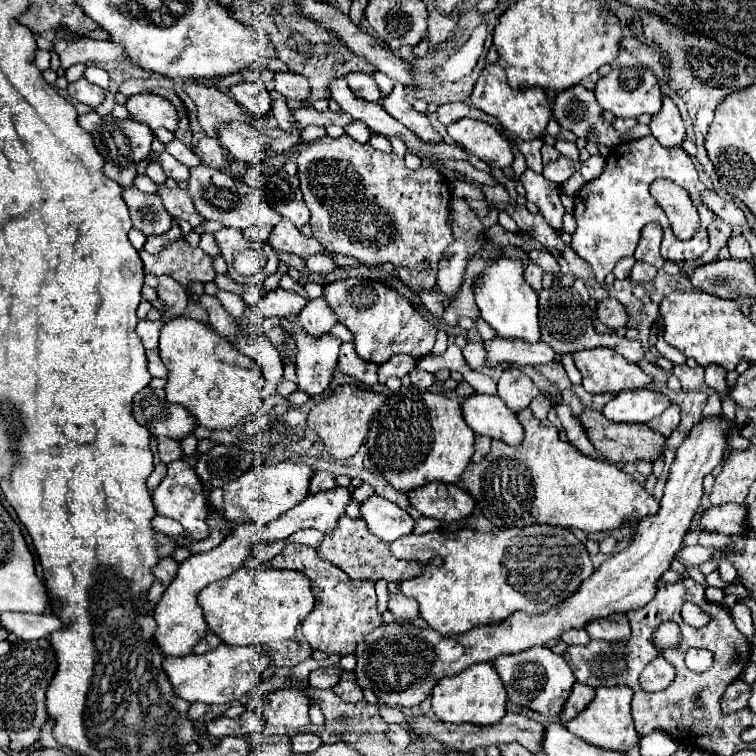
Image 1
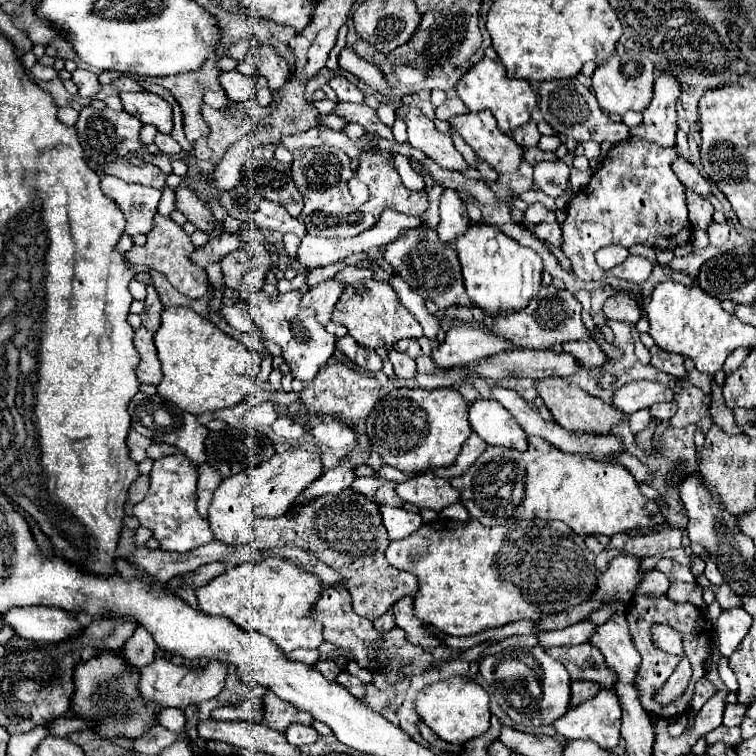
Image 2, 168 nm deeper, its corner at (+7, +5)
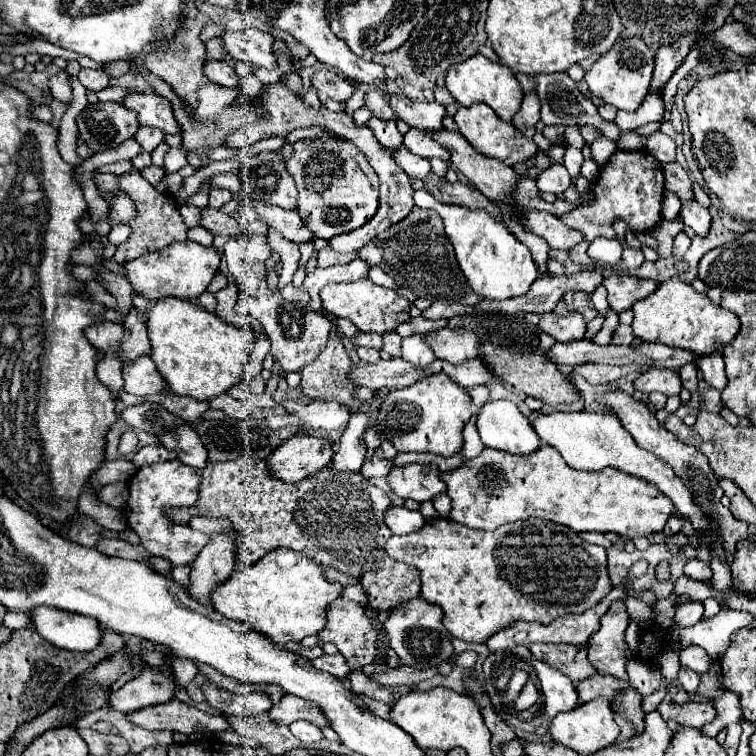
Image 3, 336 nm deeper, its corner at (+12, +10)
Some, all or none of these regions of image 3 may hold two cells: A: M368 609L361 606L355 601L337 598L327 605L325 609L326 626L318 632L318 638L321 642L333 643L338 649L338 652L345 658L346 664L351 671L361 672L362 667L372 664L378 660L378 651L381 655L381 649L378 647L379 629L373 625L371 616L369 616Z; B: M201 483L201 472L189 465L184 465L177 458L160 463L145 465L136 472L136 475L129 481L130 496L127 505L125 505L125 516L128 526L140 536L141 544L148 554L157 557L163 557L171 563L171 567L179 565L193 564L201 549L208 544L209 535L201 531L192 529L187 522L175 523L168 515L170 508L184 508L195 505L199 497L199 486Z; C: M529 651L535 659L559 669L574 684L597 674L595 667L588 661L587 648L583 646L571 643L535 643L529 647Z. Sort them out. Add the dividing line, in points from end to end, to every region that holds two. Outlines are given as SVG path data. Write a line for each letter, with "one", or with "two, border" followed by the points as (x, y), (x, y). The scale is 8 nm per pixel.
A: one
B: one
C: one

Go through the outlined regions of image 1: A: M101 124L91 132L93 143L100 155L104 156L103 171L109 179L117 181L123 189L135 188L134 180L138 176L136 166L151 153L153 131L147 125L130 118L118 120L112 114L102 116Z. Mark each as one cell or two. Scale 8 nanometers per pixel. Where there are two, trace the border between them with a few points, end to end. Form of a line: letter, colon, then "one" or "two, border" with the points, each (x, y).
A: one

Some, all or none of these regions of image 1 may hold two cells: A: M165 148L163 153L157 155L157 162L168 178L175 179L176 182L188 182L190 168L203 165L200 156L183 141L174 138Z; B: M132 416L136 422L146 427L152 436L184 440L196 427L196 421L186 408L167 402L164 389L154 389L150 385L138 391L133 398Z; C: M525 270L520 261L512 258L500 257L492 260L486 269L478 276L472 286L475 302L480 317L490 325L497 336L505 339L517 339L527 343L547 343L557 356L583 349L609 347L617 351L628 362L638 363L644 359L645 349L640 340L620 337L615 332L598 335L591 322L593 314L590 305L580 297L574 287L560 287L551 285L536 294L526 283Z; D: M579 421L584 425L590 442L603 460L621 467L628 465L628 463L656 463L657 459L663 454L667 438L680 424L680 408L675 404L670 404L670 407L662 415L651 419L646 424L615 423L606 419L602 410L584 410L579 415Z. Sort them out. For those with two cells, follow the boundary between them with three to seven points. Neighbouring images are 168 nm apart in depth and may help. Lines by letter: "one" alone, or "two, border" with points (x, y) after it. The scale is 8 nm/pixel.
A: two, border (165, 151), (177, 158), (189, 168)
B: one
C: two, border (538, 294), (538, 325), (541, 339)
D: two, border (644, 424), (656, 431), (667, 437)

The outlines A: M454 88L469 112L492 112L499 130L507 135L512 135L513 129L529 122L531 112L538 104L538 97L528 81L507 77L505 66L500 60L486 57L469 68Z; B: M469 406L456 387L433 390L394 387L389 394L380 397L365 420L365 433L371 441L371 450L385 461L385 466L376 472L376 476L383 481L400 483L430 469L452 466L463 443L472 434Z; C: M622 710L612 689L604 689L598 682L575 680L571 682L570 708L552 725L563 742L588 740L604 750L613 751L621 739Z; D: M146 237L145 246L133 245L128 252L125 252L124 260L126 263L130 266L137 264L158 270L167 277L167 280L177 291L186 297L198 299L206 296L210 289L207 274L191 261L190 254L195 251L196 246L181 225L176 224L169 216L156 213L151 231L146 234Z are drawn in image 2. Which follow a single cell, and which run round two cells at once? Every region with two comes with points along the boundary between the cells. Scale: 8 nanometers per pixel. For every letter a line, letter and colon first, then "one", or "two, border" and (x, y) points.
A: one
B: two, border (385, 465), (391, 465), (396, 469), (414, 474)
C: two, border (602, 687), (593, 697), (570, 707)
D: one

